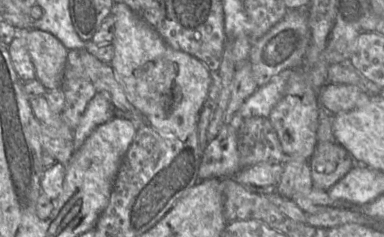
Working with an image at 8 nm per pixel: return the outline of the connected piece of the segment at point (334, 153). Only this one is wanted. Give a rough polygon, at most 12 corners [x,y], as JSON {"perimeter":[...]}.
{"perimeter":[[318,142],[313,187],[328,191],[354,165],[338,142]]}

